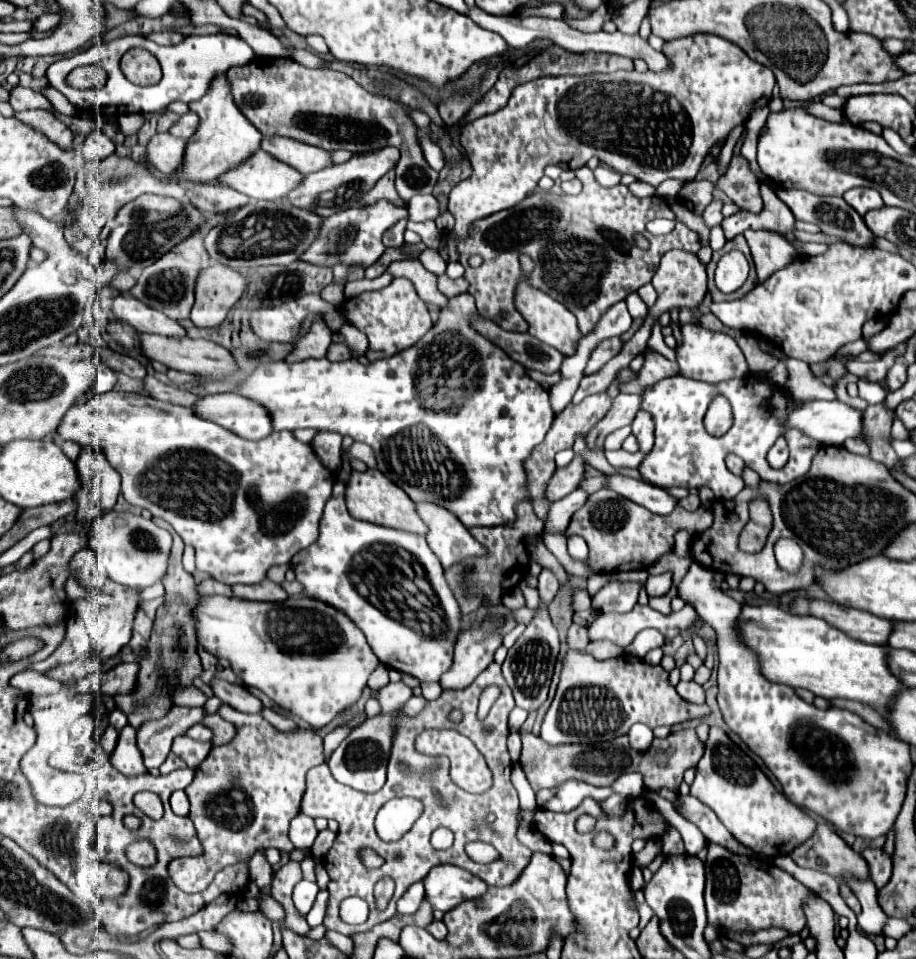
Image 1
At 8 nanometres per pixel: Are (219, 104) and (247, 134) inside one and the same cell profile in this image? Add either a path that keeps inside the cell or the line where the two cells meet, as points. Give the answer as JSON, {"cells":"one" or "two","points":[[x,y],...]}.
{"cells":"one","points":[[221,123]]}

